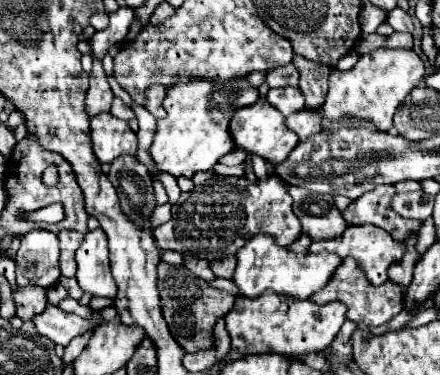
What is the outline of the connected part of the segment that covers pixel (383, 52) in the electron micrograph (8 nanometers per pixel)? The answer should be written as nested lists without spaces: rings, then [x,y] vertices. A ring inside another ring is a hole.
[[[376,48],[370,54],[362,54],[354,68],[342,74],[330,74],[330,90],[326,102],[322,106],[324,116],[330,120],[338,120],[342,114],[358,116],[372,120],[372,124],[386,132],[392,128],[392,116],[396,108],[404,102],[416,84],[424,78],[424,62],[414,50],[390,50],[390,48]]]

